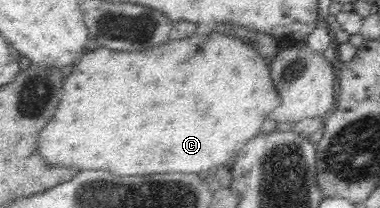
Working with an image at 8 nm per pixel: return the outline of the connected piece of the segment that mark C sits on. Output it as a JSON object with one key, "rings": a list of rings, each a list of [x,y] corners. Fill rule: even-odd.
{"rings":[[[195,33],[189,39],[175,40],[163,47],[157,47],[151,55],[145,59],[145,51],[125,52],[109,51],[109,48],[99,46],[92,51],[85,51],[80,57],[81,61],[75,65],[75,69],[69,73],[65,85],[63,85],[63,97],[57,107],[57,113],[53,119],[38,133],[37,152],[46,161],[46,165],[53,167],[77,167],[81,171],[85,169],[101,169],[109,171],[119,177],[127,175],[153,175],[153,173],[189,173],[201,174],[211,167],[223,167],[227,165],[239,149],[260,133],[260,128],[268,126],[268,113],[272,112],[281,103],[277,96],[271,76],[269,76],[269,63],[265,62],[257,50],[237,36],[227,36],[219,33],[211,33],[207,37]]]}

